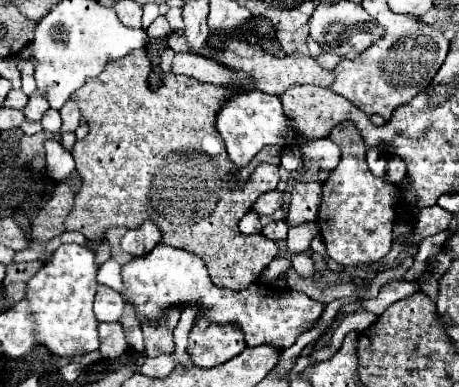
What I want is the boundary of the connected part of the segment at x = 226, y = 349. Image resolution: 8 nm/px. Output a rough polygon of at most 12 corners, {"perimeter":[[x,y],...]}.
{"perimeter":[[196,318],[188,354],[200,368],[220,366],[244,350],[234,326]]}

